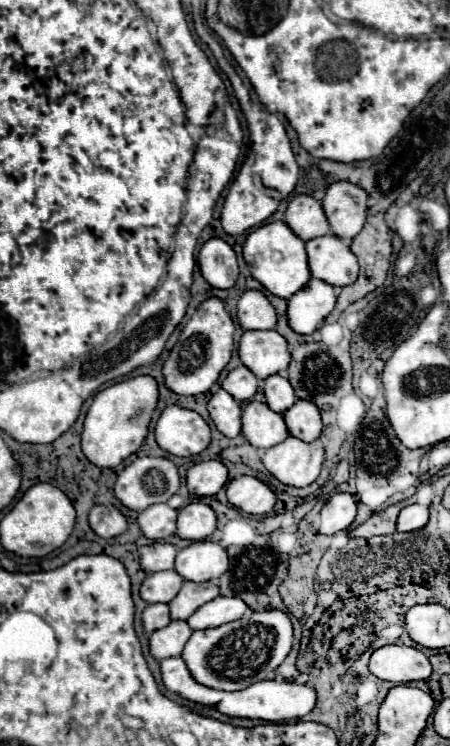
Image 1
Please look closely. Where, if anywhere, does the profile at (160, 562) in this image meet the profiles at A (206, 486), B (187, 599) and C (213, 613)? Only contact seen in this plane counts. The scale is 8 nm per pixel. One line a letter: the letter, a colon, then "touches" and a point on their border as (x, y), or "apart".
A: apart
B: apart
C: apart

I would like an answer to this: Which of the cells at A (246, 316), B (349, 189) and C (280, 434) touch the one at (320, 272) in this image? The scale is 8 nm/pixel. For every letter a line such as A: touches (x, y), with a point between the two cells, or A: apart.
A: apart
B: touches (339, 237)
C: apart

